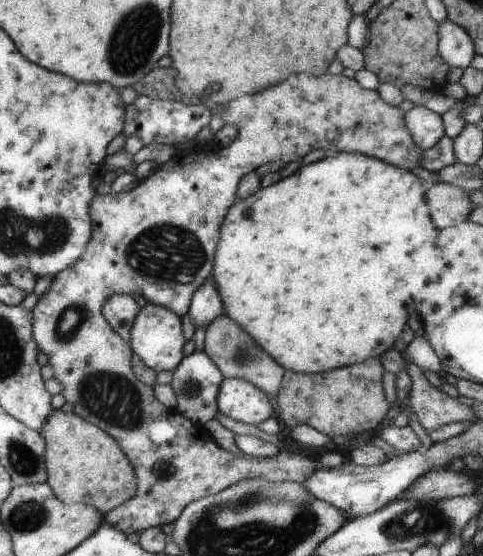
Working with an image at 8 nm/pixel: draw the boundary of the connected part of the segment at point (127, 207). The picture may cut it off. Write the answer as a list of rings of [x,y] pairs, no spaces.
[[[290,74],[282,84],[266,88],[266,92],[238,96],[224,106],[209,107],[211,114],[218,112],[223,122],[234,122],[238,130],[236,139],[226,147],[217,146],[210,152],[202,152],[200,162],[182,162],[174,155],[166,163],[152,168],[150,175],[129,192],[94,196],[90,200],[93,232],[85,251],[78,260],[74,260],[74,264],[51,278],[48,292],[38,298],[31,310],[33,340],[38,350],[48,358],[52,378],[62,386],[64,402],[72,405],[72,413],[100,428],[117,442],[137,476],[137,494],[110,510],[103,521],[126,535],[174,523],[190,502],[214,495],[240,480],[264,478],[268,482],[300,483],[316,470],[316,466],[304,454],[284,450],[278,450],[274,456],[236,456],[217,446],[202,426],[160,404],[154,398],[152,386],[137,380],[130,365],[133,350],[129,342],[113,332],[105,320],[102,304],[116,292],[128,295],[140,292],[147,302],[164,306],[180,317],[187,314],[193,294],[212,275],[213,255],[221,225],[229,208],[237,201],[238,184],[247,173],[267,163],[282,162],[285,165],[301,160],[312,150],[322,149],[326,156],[342,151],[358,153],[394,167],[411,169],[420,165],[423,153],[414,144],[409,128],[406,128],[405,114],[398,106],[392,108],[375,90],[361,88],[355,79],[341,75]]]

